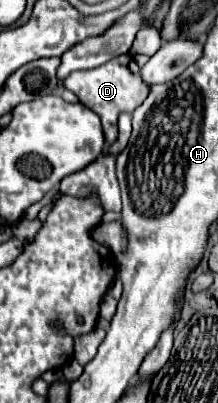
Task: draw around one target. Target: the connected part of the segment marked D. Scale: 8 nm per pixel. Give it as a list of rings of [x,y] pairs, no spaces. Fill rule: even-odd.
[[[129,54],[115,56],[115,60],[109,60],[107,64],[99,66],[95,70],[71,72],[71,76],[65,78],[65,88],[75,92],[79,102],[83,102],[87,108],[91,108],[101,118],[107,144],[111,144],[111,140],[117,138],[117,118],[119,118],[119,114],[121,112],[133,112],[149,94],[147,86],[143,84],[143,80],[139,76],[137,62]]]

